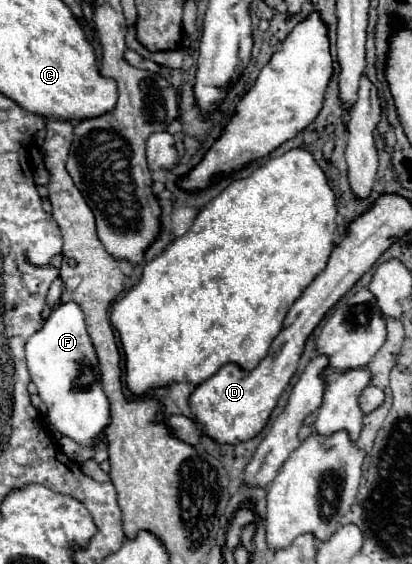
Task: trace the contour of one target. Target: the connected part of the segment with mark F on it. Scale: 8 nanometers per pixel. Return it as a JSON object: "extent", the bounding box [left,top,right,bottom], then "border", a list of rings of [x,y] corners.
{"extent":[26,303,110,447],"border":[[[64,303],[52,311],[52,315],[44,321],[42,329],[36,331],[26,343],[26,363],[30,371],[30,379],[38,387],[40,399],[48,407],[48,421],[66,437],[76,441],[82,447],[96,447],[98,441],[106,441],[106,427],[110,425],[110,403],[100,383],[100,369],[96,351],[88,337],[82,309],[76,303]]]}

